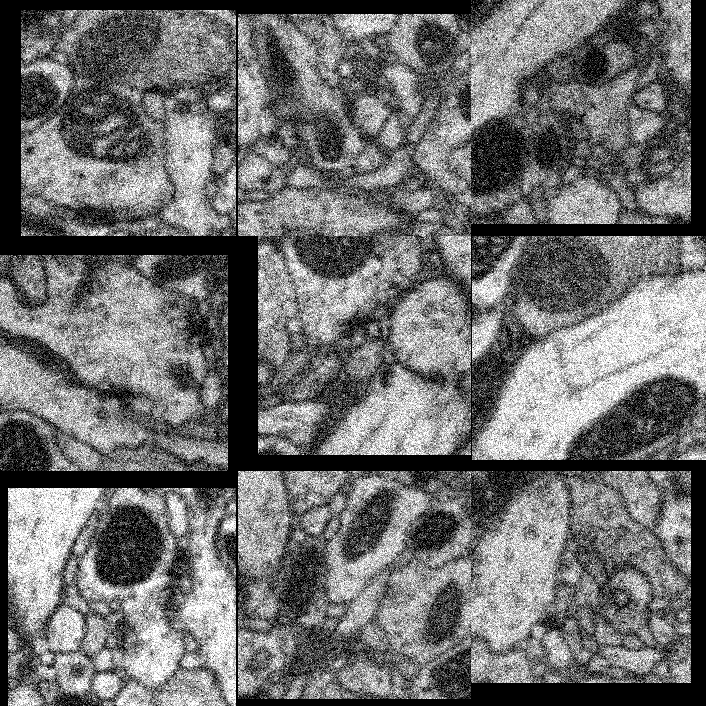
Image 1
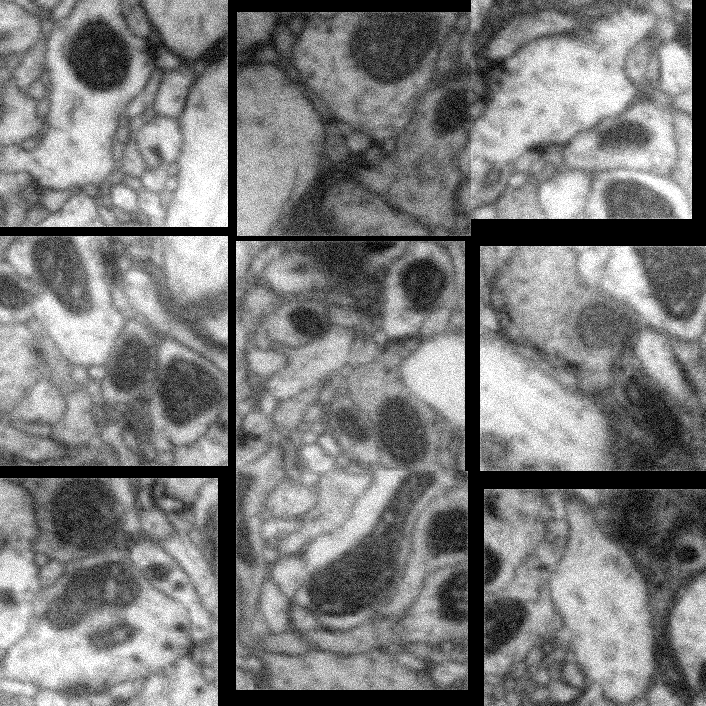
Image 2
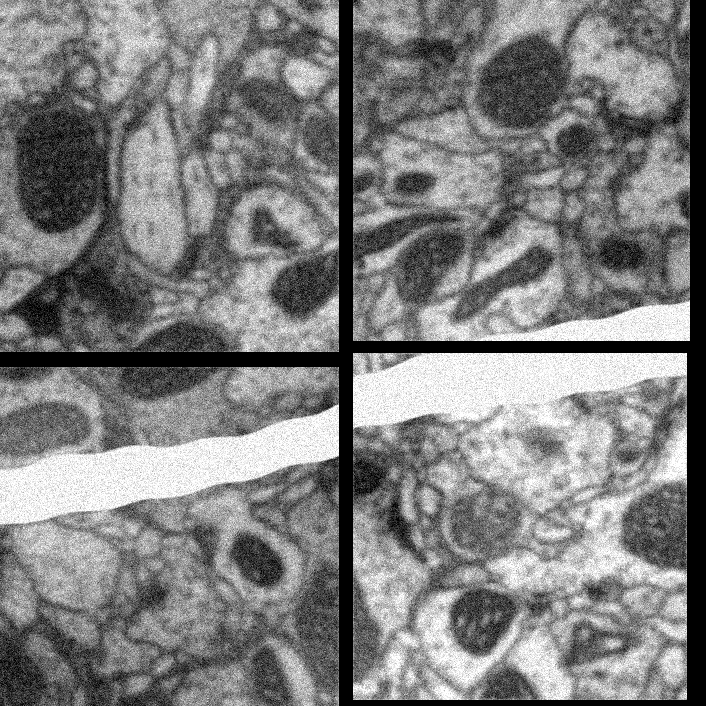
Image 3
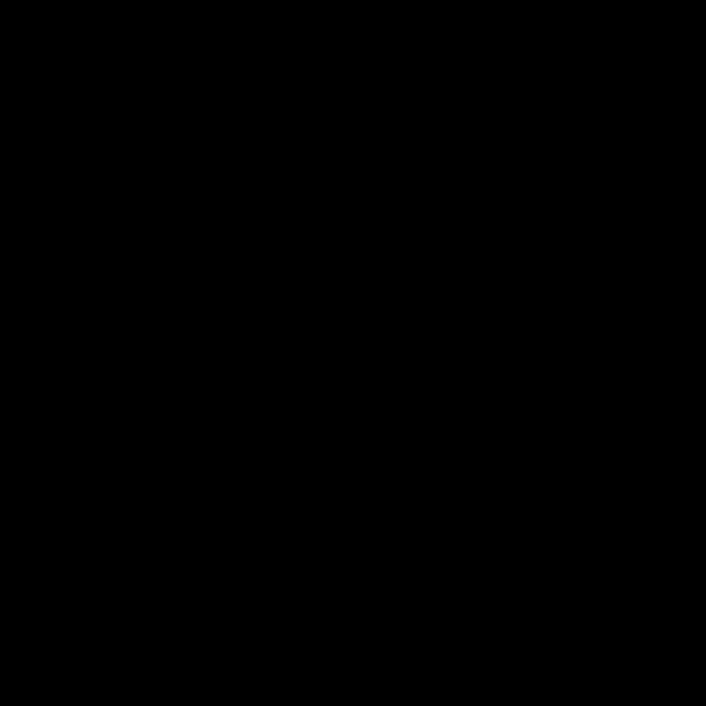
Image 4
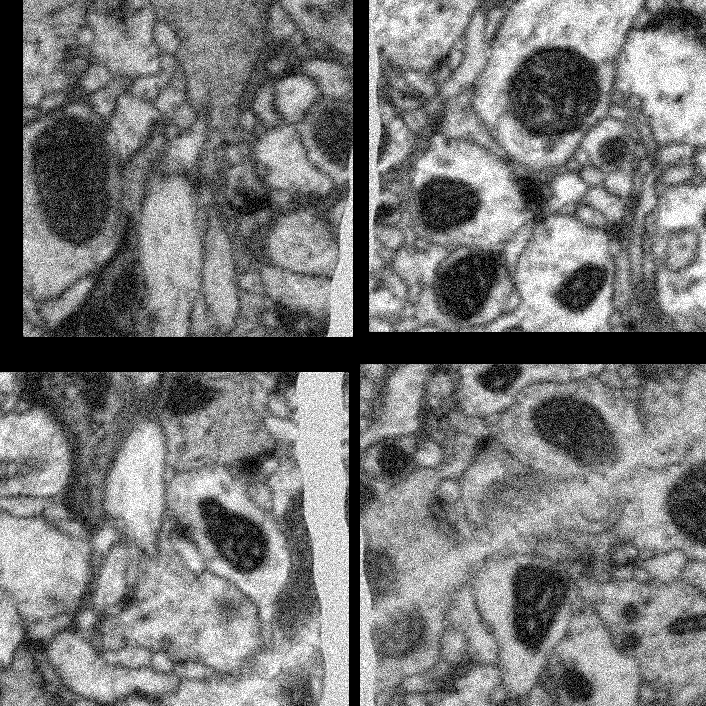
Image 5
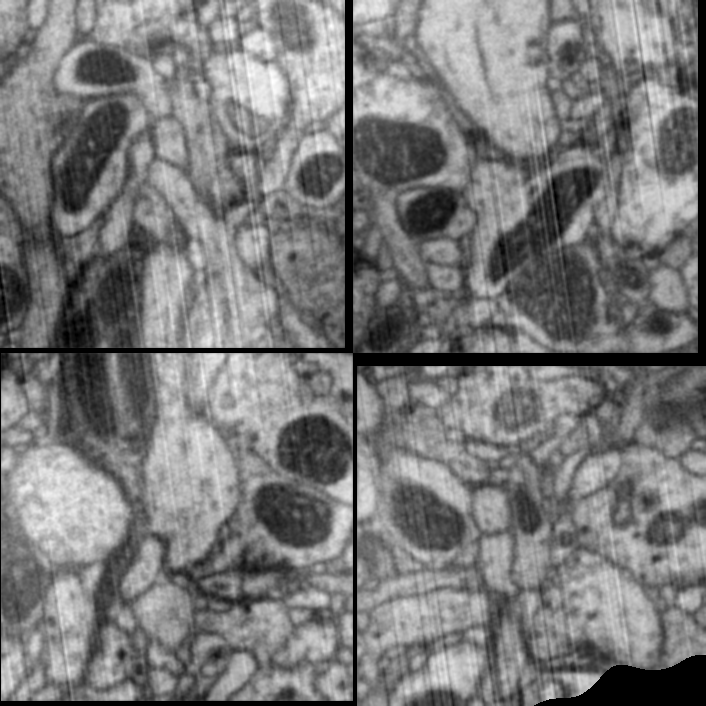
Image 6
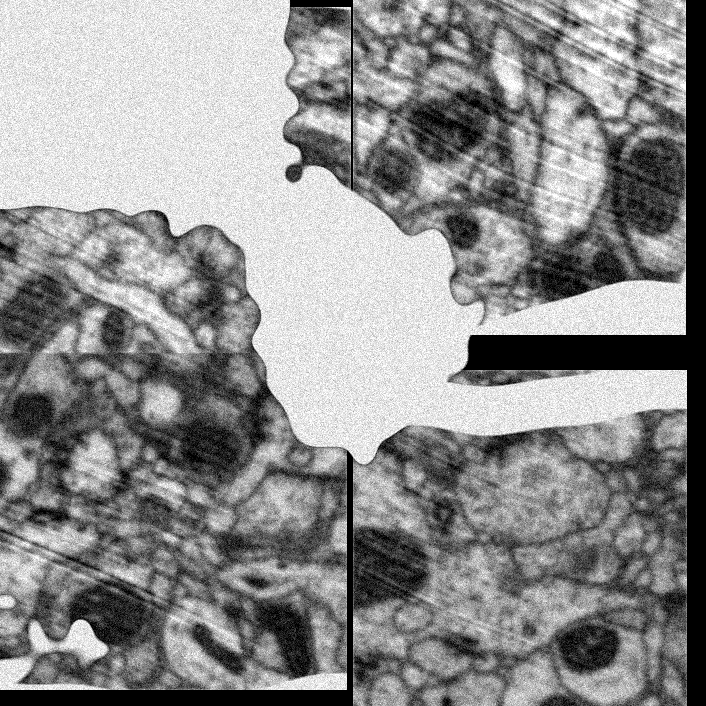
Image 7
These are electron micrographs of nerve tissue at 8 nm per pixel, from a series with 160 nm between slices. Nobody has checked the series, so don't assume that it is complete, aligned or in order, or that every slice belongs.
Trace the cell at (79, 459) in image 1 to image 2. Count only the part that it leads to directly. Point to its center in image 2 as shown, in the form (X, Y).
(590, 265)

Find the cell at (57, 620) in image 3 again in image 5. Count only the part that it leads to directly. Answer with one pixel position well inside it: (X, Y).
(80, 668)

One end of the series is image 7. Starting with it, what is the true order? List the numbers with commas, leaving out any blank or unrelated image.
7, 3, 5, 6, 2, 1

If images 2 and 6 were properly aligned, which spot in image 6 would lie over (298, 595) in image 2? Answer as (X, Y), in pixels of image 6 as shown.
(474, 518)

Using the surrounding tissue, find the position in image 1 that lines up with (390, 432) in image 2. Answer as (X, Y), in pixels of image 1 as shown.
(501, 165)

